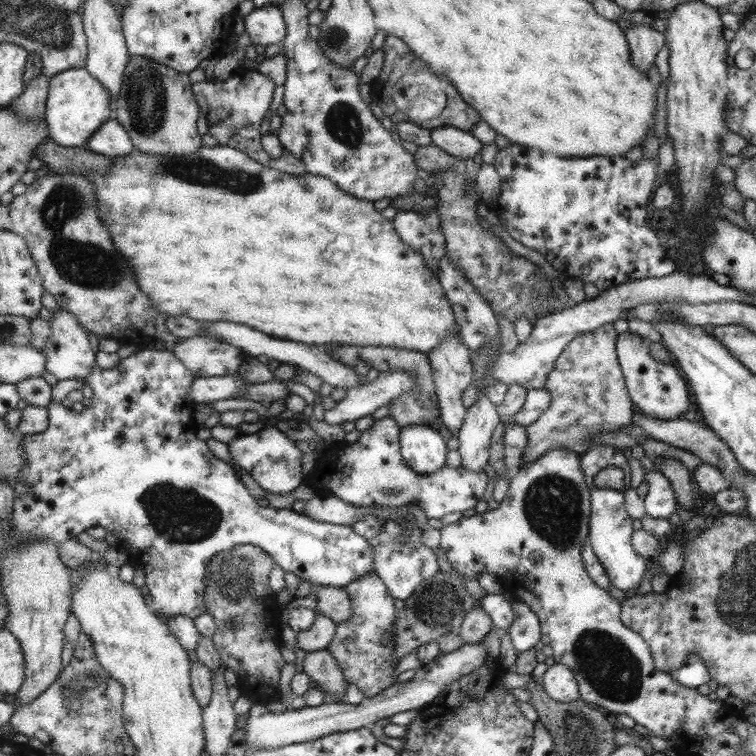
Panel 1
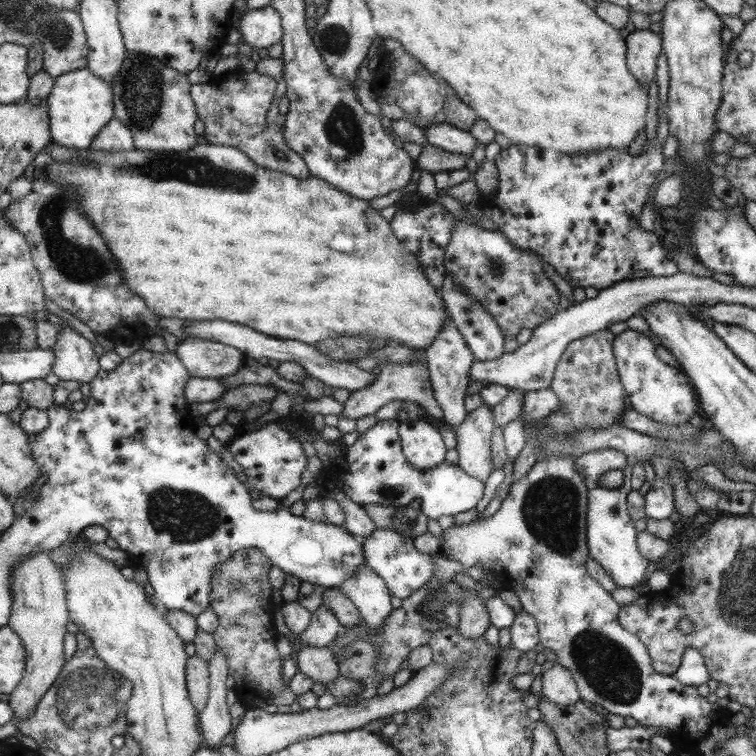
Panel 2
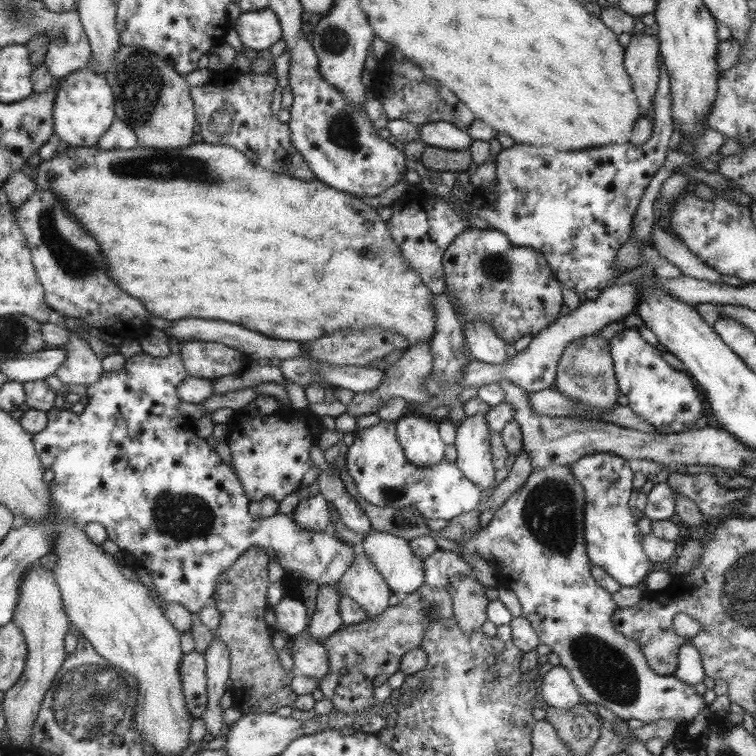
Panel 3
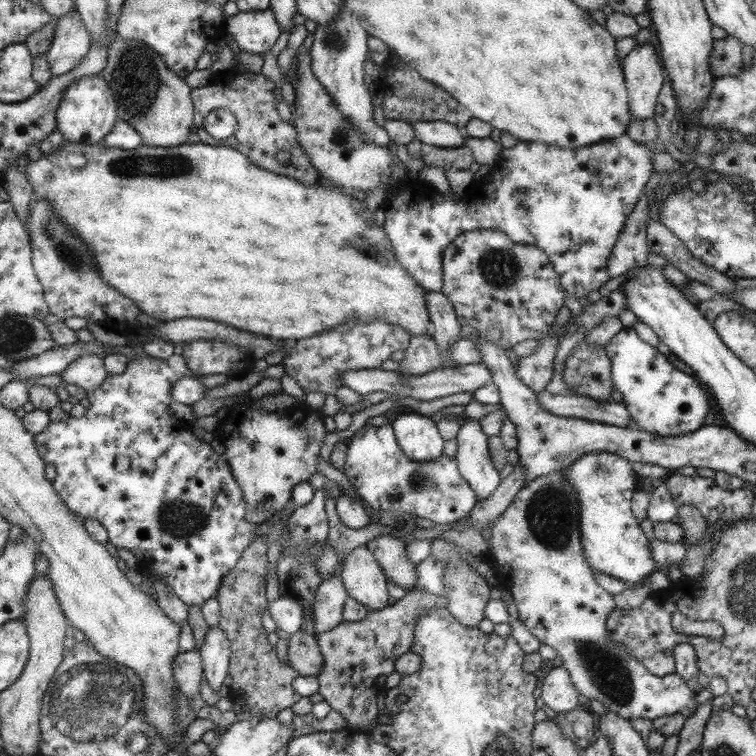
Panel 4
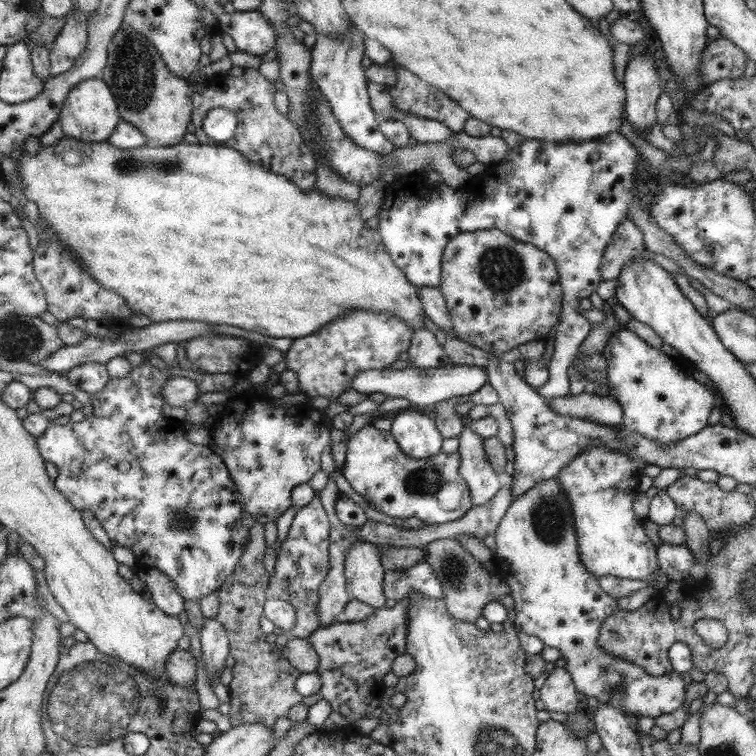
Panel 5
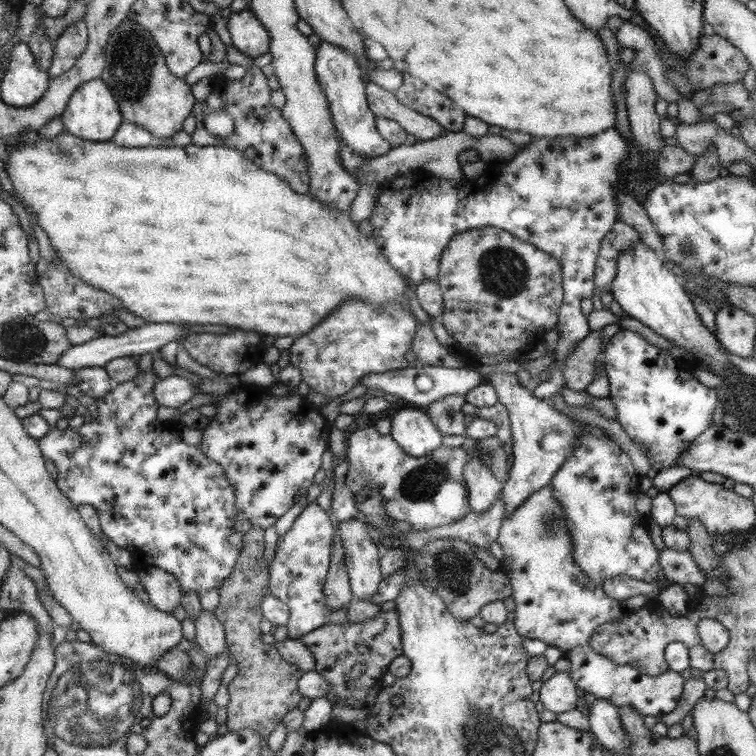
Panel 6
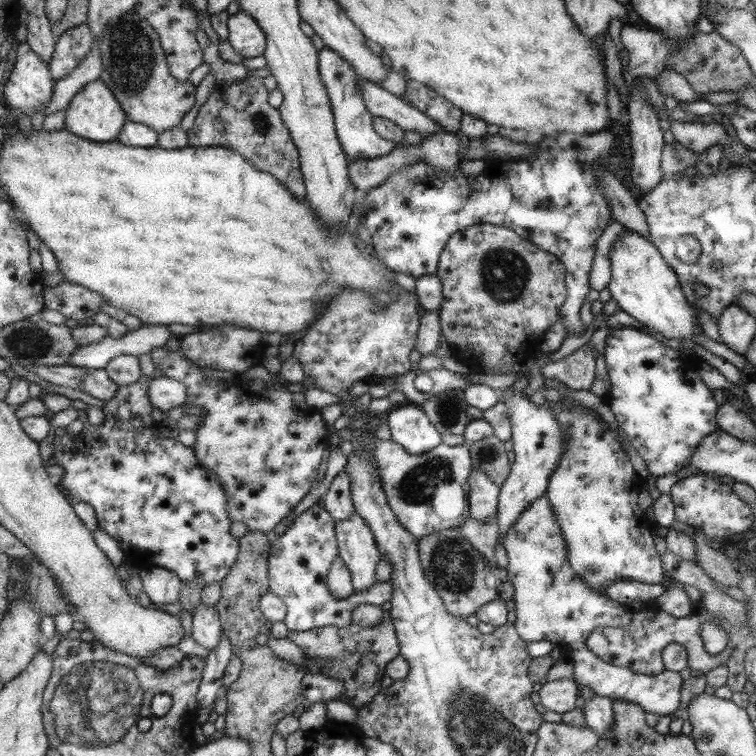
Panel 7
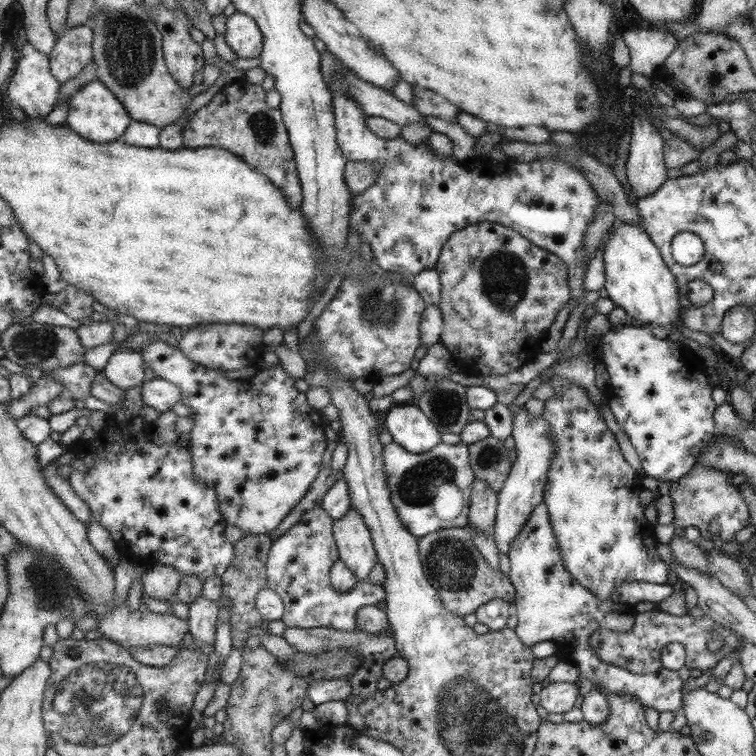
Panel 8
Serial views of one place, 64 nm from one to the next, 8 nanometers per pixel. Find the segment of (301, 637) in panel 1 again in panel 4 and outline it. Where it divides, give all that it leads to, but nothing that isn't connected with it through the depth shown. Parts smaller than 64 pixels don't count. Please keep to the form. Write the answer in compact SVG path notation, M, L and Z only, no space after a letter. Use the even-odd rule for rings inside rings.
M339 572L322 580L315 589L313 602L313 634L327 632L343 622L342 612L347 598L350 598L342 584Z

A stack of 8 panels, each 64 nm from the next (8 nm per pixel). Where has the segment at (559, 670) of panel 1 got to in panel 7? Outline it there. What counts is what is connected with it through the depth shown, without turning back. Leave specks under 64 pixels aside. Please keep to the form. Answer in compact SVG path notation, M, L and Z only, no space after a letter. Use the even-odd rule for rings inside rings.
M561 678L547 681L540 686L537 699L545 711L563 714L573 710L577 702L577 686L575 681L569 678Z

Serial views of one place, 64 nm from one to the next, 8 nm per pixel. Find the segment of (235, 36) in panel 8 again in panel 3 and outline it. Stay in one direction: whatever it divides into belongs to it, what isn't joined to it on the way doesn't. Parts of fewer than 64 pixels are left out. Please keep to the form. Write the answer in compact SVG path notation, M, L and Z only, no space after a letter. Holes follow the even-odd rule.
M269 7L240 13L230 26L239 35L241 45L245 49L255 50L256 52L269 49L282 38L278 17Z

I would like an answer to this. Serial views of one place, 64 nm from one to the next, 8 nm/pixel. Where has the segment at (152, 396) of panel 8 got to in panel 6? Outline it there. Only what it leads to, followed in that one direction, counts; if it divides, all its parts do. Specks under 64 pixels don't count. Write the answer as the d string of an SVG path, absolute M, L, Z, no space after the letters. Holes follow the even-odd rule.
M167 376L154 385L154 398L163 407L177 409L194 396L193 388L187 378Z

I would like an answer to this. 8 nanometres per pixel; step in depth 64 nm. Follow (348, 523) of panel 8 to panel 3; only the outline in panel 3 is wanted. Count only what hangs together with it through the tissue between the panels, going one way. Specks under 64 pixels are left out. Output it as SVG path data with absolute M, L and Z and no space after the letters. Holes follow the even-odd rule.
M355 544L354 562L347 567L335 588L342 596L351 597L366 612L366 616L379 616L387 607L390 590L375 566L367 560L360 544Z

